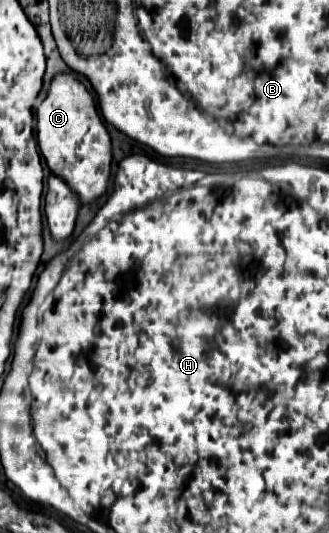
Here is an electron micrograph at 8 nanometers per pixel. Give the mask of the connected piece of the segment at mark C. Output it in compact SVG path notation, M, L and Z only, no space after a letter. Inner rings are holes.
M56 75L46 99L38 103L38 145L52 173L60 175L88 203L106 191L112 163L110 135L90 91L74 75Z

